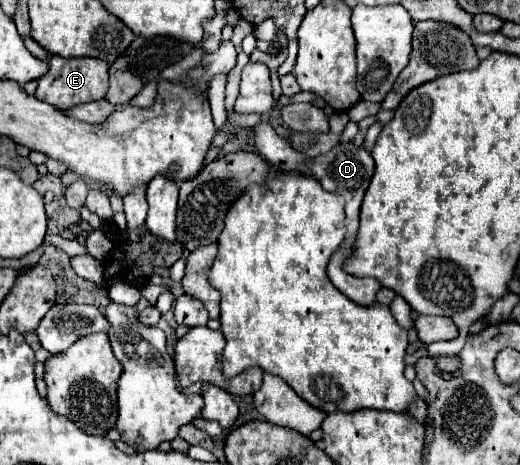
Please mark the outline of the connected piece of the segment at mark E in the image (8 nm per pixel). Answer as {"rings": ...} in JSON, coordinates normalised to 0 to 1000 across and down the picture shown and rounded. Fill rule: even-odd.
{"rings":[[[100,118],[92,140],[96,140],[92,157],[73,170],[69,213],[88,217],[112,234],[131,234],[150,222],[196,213],[208,191],[208,140],[196,127],[177,127],[177,123],[123,127],[115,118]]]}

